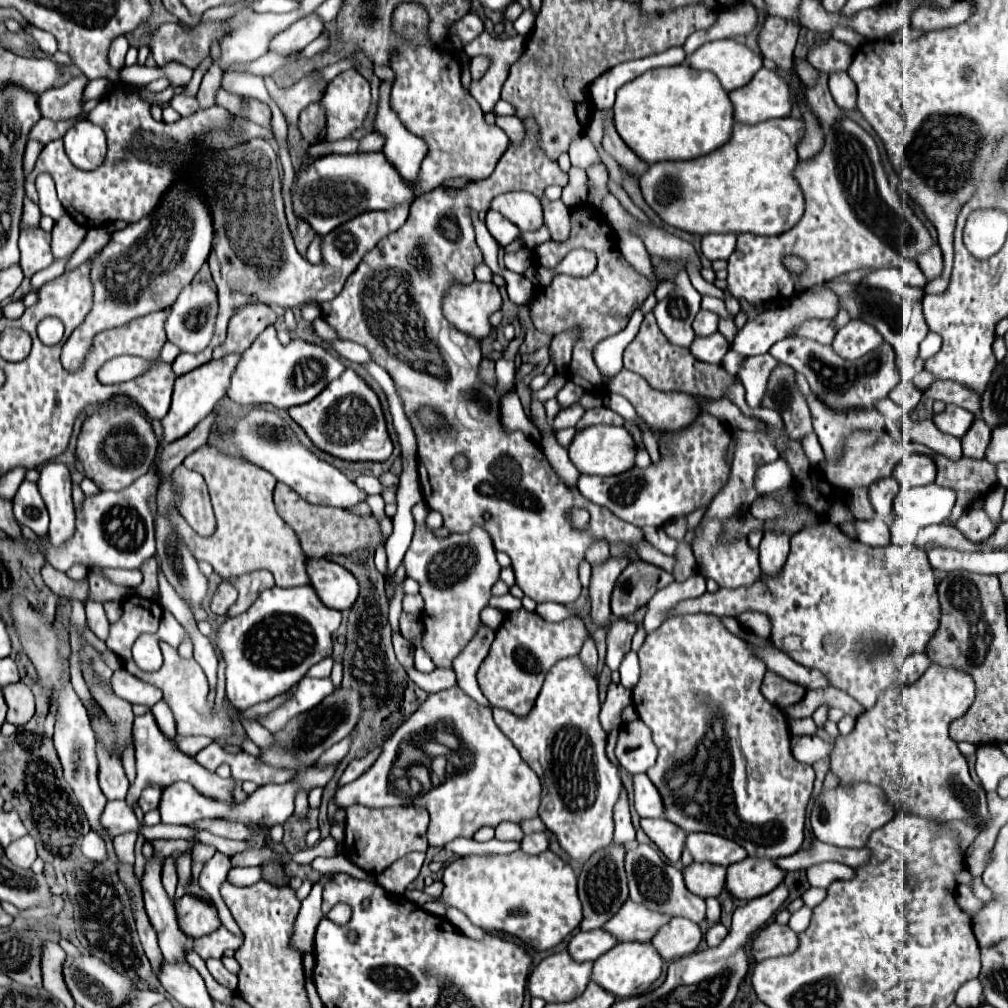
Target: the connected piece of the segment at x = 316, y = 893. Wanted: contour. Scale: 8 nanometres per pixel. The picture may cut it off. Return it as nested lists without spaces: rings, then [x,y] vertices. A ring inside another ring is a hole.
[[[312,887],[310,895],[302,901],[298,917],[294,921],[294,931],[292,931],[292,939],[290,945],[292,949],[298,949],[298,953],[308,953],[312,951],[314,945],[314,933],[316,933],[316,925],[322,917],[320,911],[320,903],[322,903],[322,887]]]

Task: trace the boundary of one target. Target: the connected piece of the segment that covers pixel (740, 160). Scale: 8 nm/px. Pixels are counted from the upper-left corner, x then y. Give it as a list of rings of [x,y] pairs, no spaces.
[[[768,119],[766,123],[732,127],[730,139],[716,151],[690,159],[690,161],[660,161],[648,167],[640,177],[640,189],[644,201],[660,215],[666,225],[694,235],[710,233],[754,233],[754,235],[778,235],[804,215],[804,199],[792,171],[798,163],[796,143],[804,135],[804,123],[800,119]]]

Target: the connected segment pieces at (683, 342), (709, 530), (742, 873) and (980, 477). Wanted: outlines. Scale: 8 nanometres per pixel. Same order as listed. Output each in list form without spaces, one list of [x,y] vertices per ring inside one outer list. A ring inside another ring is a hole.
[[[680,271],[674,277],[674,283],[678,285],[668,297],[658,301],[652,309],[660,331],[666,335],[666,339],[674,345],[688,347],[694,341],[692,321],[696,313],[700,311],[700,293],[692,287],[688,273]]]
[[[726,519],[722,521],[702,521],[700,527],[696,529],[696,539],[694,539],[691,548],[698,563],[698,571],[708,577],[714,579],[720,587],[728,587],[728,589],[736,589],[736,587],[750,587],[754,585],[762,571],[758,565],[758,549],[752,549],[748,545],[748,539],[742,537],[742,541],[722,541],[722,525],[726,523]]]
[[[746,857],[740,863],[728,867],[726,889],[740,901],[750,901],[770,893],[784,879],[784,871],[770,859]]]
[[[916,443],[912,445],[912,449],[916,453],[924,453],[934,459],[934,463],[938,467],[938,477],[936,477],[938,485],[950,487],[956,491],[958,501],[954,503],[948,525],[956,525],[958,517],[972,505],[974,499],[986,497],[986,493],[998,485],[998,477],[994,473],[996,465],[992,465],[984,459],[970,461],[968,457],[960,457],[958,461],[952,461],[952,459],[948,459],[924,445],[916,445]]]

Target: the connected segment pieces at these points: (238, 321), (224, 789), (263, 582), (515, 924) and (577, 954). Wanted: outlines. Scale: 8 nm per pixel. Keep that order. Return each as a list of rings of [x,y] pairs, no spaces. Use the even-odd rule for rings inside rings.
[[[246,305],[238,309],[230,319],[226,341],[214,349],[214,359],[222,359],[230,353],[244,353],[266,327],[276,323],[276,319],[276,313],[268,305]]]
[[[152,713],[134,717],[134,745],[136,745],[136,771],[138,771],[138,775],[126,795],[126,803],[130,805],[130,809],[134,809],[134,803],[138,801],[140,791],[146,785],[150,785],[150,783],[170,785],[174,781],[188,781],[204,797],[214,797],[220,801],[234,801],[234,779],[220,779],[216,773],[210,773],[208,769],[198,765],[194,757],[188,757],[182,751],[178,751],[174,747],[174,743],[168,737],[164,737],[164,733],[158,729]]]
[[[254,571],[254,573],[234,579],[234,585],[240,595],[238,595],[238,601],[228,609],[228,617],[236,617],[244,613],[264,589],[274,587],[274,577],[270,571]]]
[[[522,849],[510,855],[468,855],[444,867],[442,901],[468,915],[484,931],[506,931],[536,951],[556,947],[582,921],[576,873],[552,851],[530,857]]]
[[[594,929],[594,931],[580,931],[576,933],[570,943],[568,943],[568,953],[572,955],[574,961],[582,963],[582,961],[594,961],[598,959],[602,953],[606,953],[608,949],[612,949],[616,945],[616,939],[602,931],[602,929]]]

